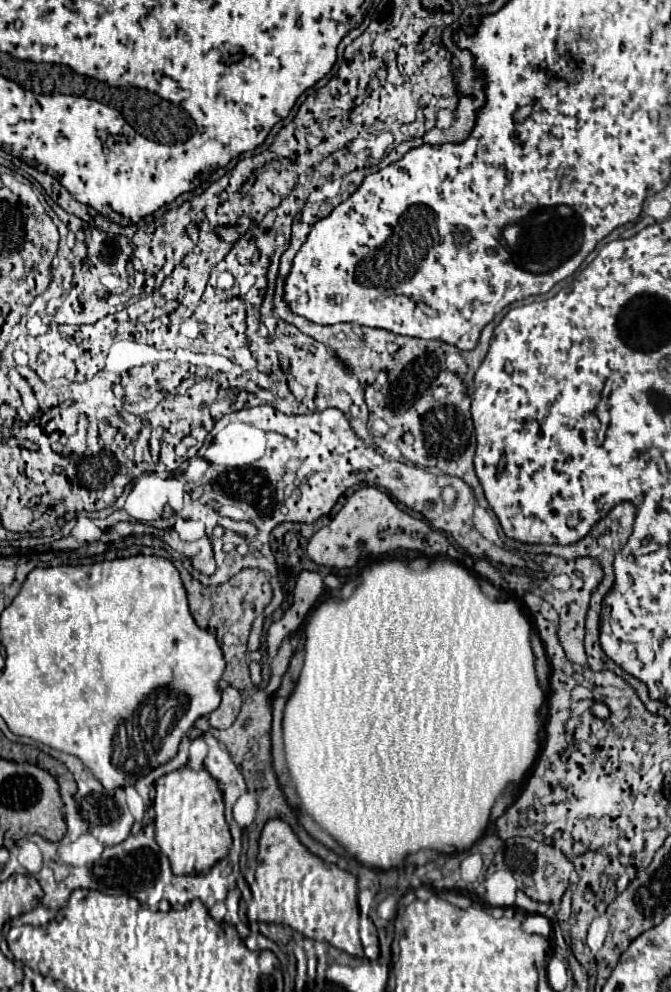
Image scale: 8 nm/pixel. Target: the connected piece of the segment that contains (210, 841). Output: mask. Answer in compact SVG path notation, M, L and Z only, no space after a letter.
M182 767L160 777L156 781L154 811L156 843L170 859L174 875L206 873L212 869L214 863L228 855L232 837L224 819L222 791L218 789L216 779L206 769L192 771L188 767Z

